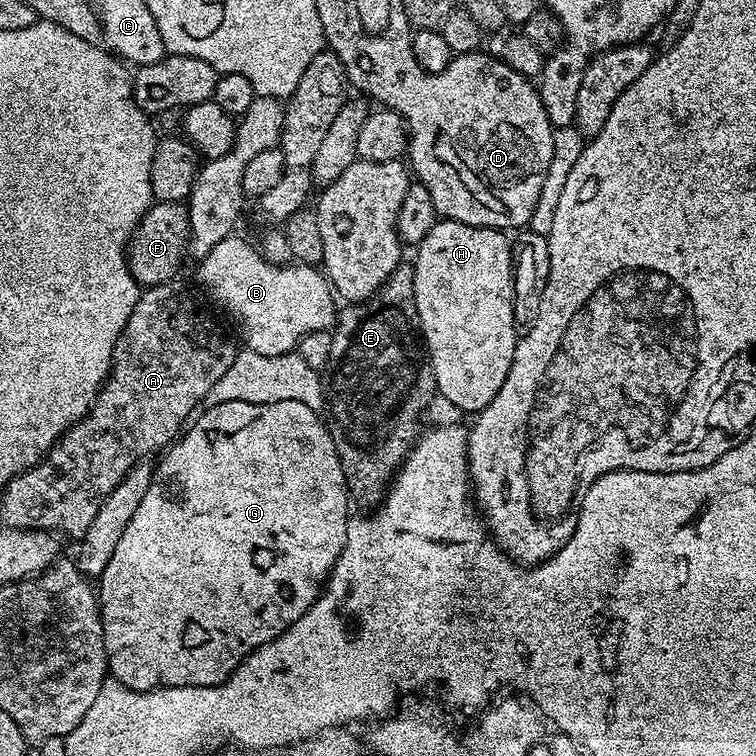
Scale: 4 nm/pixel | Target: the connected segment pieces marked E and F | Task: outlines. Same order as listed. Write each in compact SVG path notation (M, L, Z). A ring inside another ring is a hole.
M401 263L371 300L352 302L347 307L345 312L343 309L339 313L334 328L330 362L326 369L327 383L324 384L323 411L326 413L328 433L338 450L338 462L342 464L349 497L355 503L357 500L360 504L376 506L383 501L400 465L421 435L420 410L438 394L432 362L418 331L413 265Z
M153 203L148 213L140 219L136 231L128 246L128 268L137 284L144 288L153 288L177 279L180 263L188 252L188 209L183 203Z

